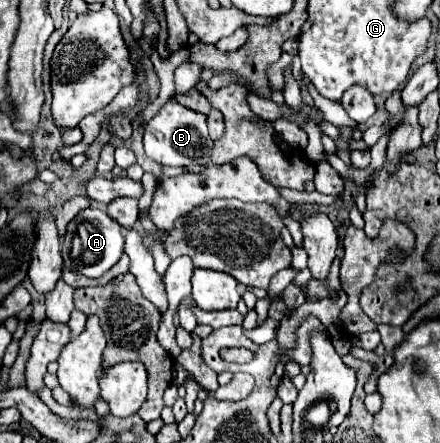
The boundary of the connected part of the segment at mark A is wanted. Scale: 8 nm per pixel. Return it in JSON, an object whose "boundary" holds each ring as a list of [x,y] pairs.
{"boundary":[[[88,207],[80,211],[68,225],[62,241],[62,257],[64,267],[82,273],[86,277],[102,277],[114,263],[118,263],[122,251],[124,251],[124,237],[120,233],[120,225],[102,209]]]}

